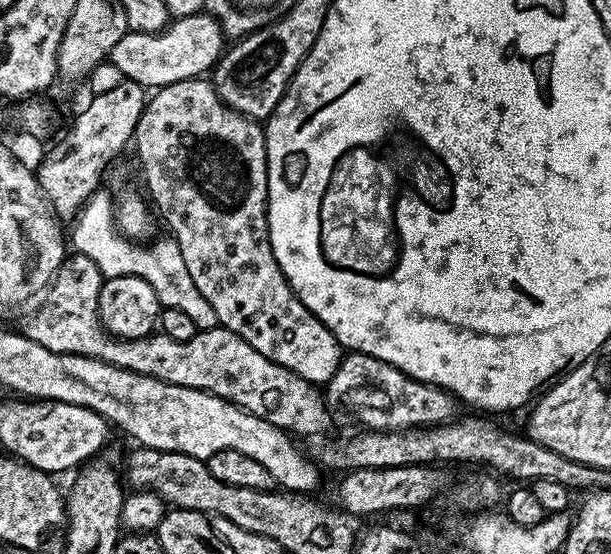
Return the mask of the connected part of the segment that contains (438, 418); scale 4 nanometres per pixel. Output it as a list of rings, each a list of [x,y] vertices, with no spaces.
[[[352,351],[344,355],[339,369],[325,385],[325,396],[328,401],[336,400],[341,407],[359,416],[362,427],[367,430],[395,432],[398,428],[426,428],[446,424],[456,415],[457,400],[451,393],[413,378],[391,364],[381,364],[364,352]]]

